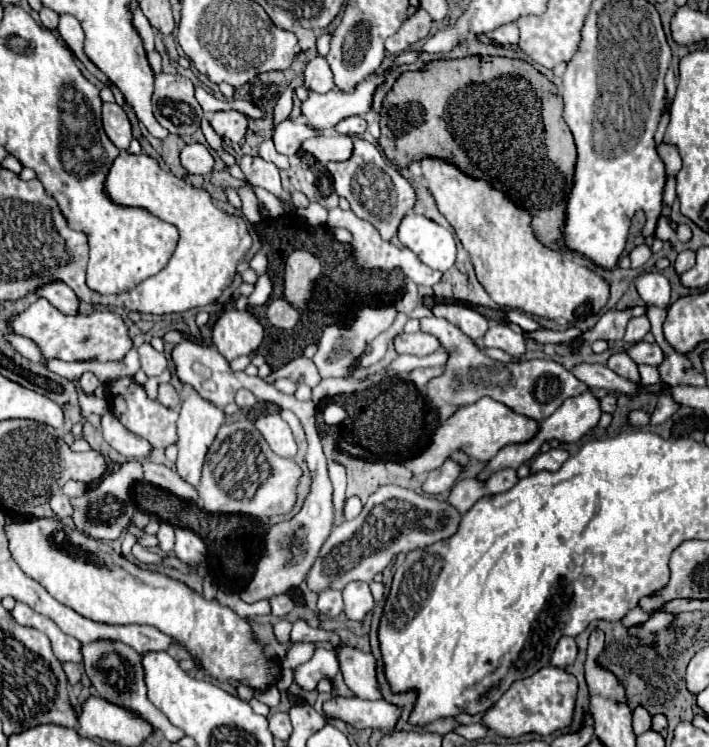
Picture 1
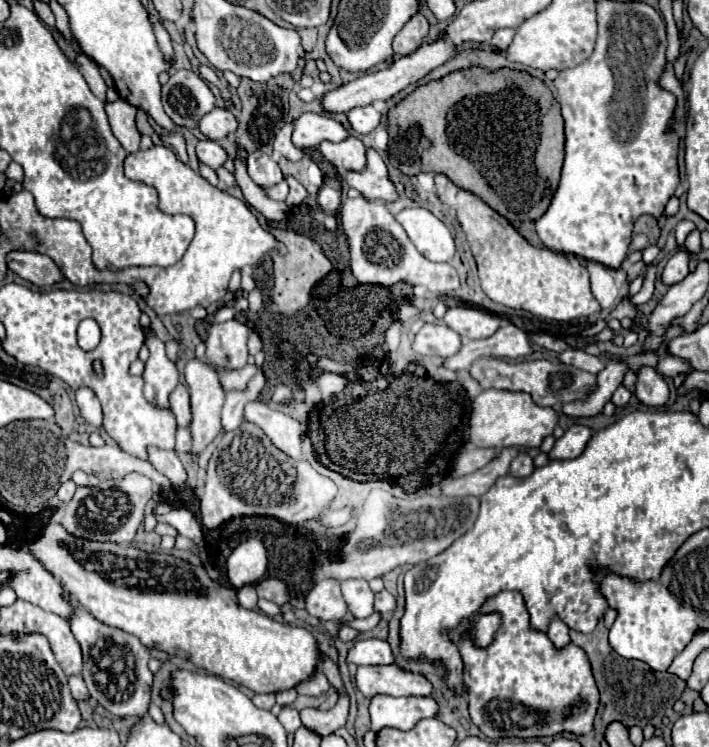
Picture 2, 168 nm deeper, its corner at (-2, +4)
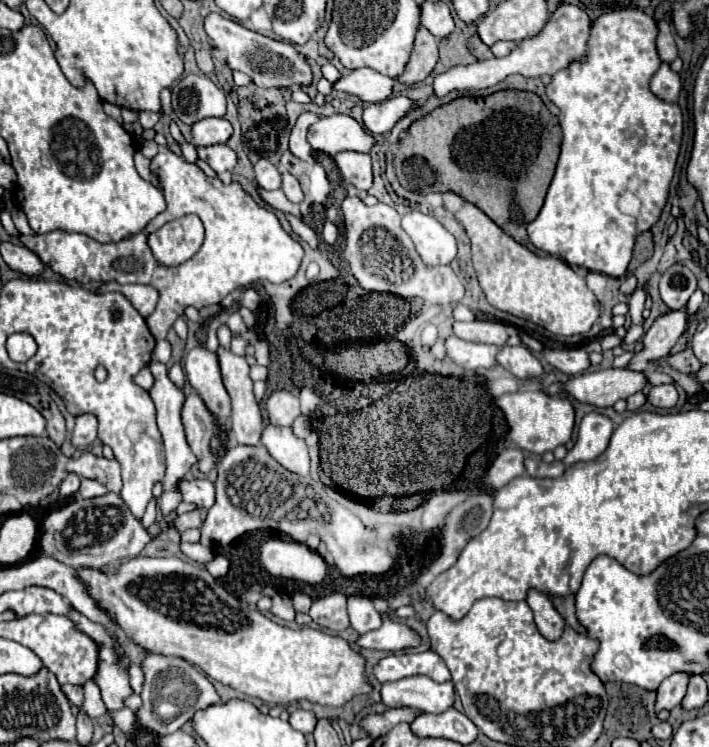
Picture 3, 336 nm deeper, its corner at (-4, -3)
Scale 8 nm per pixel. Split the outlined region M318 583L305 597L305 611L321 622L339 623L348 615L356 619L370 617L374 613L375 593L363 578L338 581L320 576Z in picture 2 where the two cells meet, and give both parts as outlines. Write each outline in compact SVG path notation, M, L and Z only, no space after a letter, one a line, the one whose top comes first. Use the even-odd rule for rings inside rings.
M322 576L319 578L320 581L314 581L313 588L305 597L305 611L321 622L341 624L348 617L347 605L341 593L341 581Z
M363 578L341 582L341 593L350 617L364 619L374 613L375 593Z

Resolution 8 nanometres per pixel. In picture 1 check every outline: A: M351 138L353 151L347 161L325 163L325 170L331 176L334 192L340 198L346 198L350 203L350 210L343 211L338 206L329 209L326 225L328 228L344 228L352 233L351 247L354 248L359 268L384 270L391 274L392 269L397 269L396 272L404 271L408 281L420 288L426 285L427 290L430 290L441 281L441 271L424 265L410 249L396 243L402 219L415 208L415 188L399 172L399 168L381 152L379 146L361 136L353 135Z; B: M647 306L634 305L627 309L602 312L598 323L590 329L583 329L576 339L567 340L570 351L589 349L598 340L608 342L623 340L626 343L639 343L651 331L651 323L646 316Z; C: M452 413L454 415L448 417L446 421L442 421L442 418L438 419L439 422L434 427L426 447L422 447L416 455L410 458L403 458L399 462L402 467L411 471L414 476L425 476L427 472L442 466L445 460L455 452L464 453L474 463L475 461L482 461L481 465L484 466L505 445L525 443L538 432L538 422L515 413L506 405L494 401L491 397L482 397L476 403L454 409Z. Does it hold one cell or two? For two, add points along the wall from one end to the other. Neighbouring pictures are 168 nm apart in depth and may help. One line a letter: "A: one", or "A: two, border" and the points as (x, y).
A: two, border (350, 210), (358, 217), (367, 220), (386, 240), (395, 241)
B: two, border (645, 315), (634, 316), (627, 323), (623, 339)
C: one

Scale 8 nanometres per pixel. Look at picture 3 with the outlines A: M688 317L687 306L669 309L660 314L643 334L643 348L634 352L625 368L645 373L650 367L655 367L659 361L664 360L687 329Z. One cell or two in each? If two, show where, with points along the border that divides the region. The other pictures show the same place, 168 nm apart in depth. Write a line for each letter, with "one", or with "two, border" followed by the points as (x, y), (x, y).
A: one

